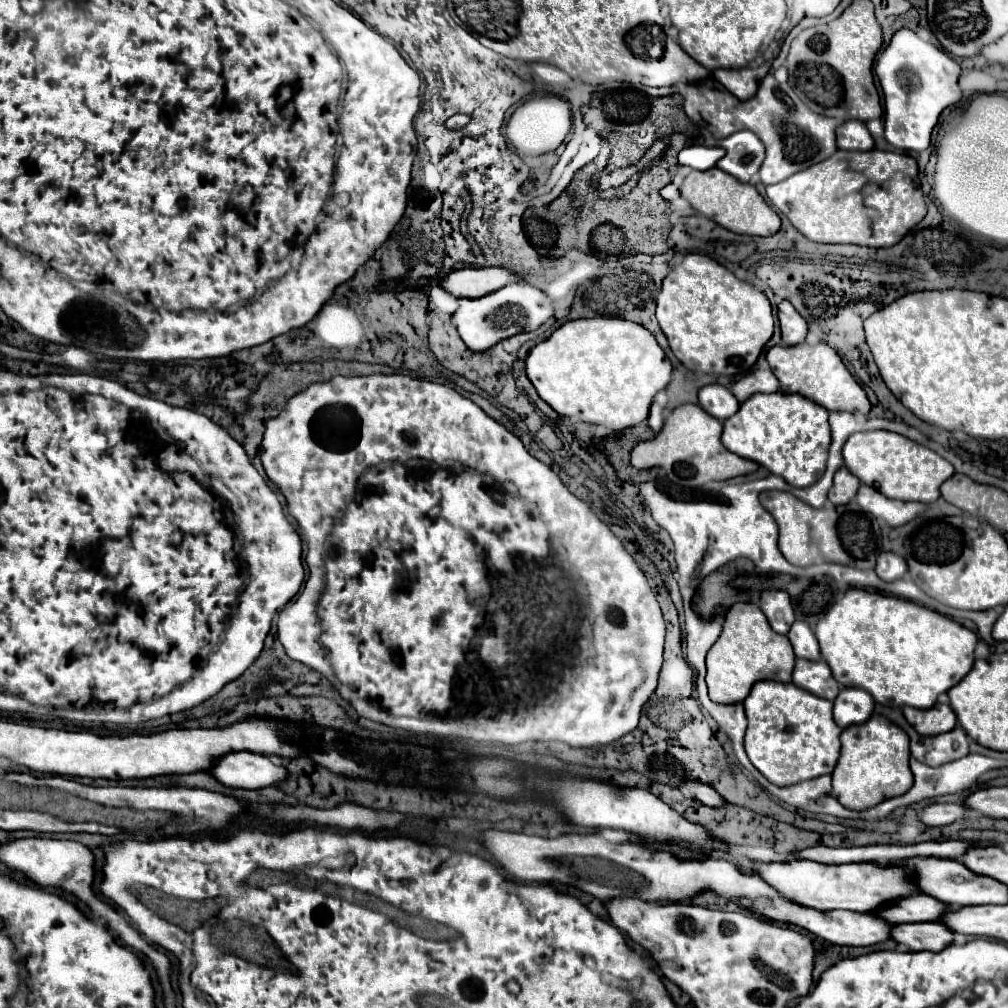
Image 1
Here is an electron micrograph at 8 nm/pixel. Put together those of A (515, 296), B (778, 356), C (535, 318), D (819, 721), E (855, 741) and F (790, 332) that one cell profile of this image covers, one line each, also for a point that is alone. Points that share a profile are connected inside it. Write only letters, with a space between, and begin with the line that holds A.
A C
B
D
E
F

